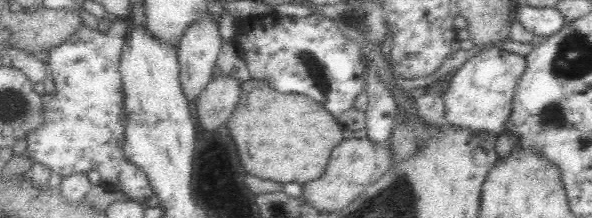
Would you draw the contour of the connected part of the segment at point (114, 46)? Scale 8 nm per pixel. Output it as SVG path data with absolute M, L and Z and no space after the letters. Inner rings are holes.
M111 17L110 21L111 27L107 31L99 31L98 27L91 28L87 24L81 24L69 37L65 40L62 40L60 44L55 46L51 50L52 55L47 61L48 67L51 69L51 77L55 84L55 91L53 95L48 96L44 94L42 96L42 102L40 107L40 124L38 126L32 127L31 131L27 133L25 139L28 143L27 157L29 160L35 163L41 163L44 167L47 167L54 174L67 177L69 175L87 173L91 170L96 170L101 175L101 182L111 183L115 187L115 191L123 192L129 199L137 199L137 201L147 202L149 197L155 197L155 189L152 187L152 183L148 179L148 176L145 174L145 171L142 171L137 165L130 163L125 157L122 148L126 143L126 130L127 130L127 112L125 112L125 88L123 88L122 75L120 72L120 55L123 44L125 43L125 36L129 30L129 19L127 17Z

